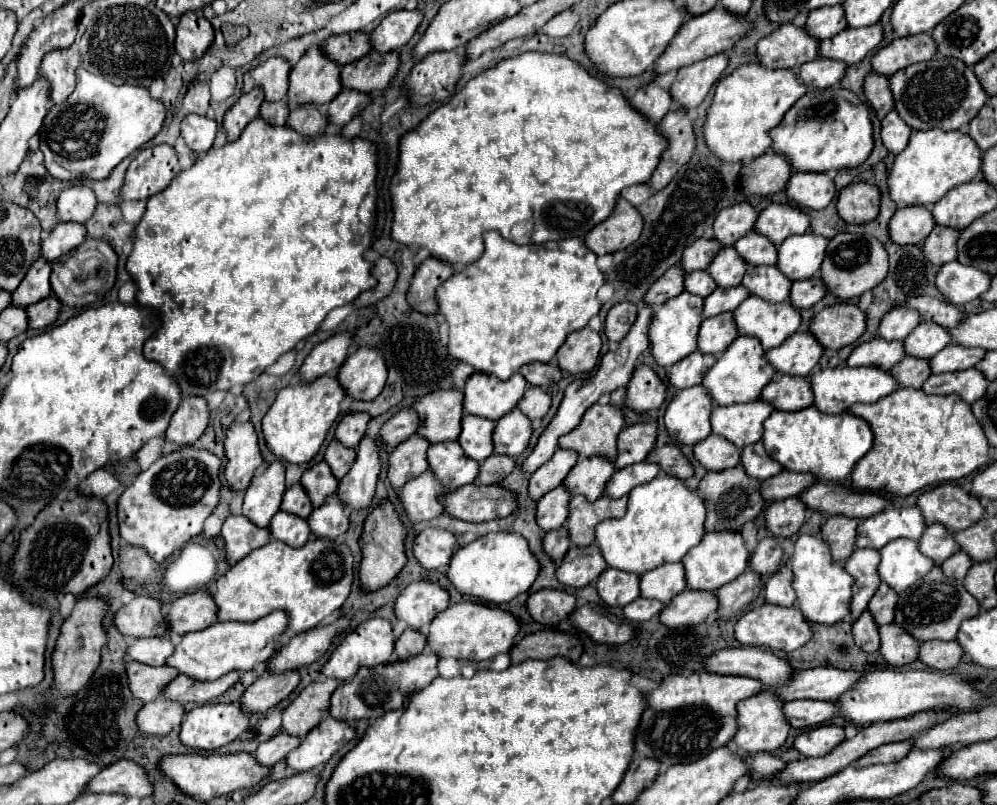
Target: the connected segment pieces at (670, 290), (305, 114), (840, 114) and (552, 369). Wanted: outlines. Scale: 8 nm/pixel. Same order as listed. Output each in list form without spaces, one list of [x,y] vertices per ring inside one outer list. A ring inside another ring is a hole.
[[[673,266],[671,270],[667,270],[645,294],[645,304],[647,306],[657,306],[657,304],[663,304],[667,302],[669,298],[677,296],[683,292],[683,278],[685,278],[685,272],[681,270],[681,266]]]
[[[303,106],[289,112],[287,126],[307,138],[317,138],[327,128],[327,118],[315,106]]]
[[[839,86],[827,88],[827,90],[817,90],[809,88],[807,94],[803,94],[783,116],[783,120],[771,128],[769,132],[773,144],[771,150],[785,156],[795,172],[825,172],[833,174],[845,168],[857,168],[863,164],[871,150],[873,150],[873,124],[869,118],[869,106],[861,102],[853,92],[843,90]]]
[[[525,364],[519,368],[519,374],[531,384],[539,388],[549,388],[561,380],[561,370],[555,364]]]

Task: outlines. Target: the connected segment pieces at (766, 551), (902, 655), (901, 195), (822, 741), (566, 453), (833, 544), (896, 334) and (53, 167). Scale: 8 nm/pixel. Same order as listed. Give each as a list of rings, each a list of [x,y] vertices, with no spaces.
[[[765,538],[757,544],[755,552],[749,558],[749,570],[753,570],[759,576],[773,574],[779,566],[779,560],[783,556],[783,550],[777,542],[777,538]]]
[[[887,624],[879,628],[881,636],[881,656],[891,666],[905,666],[917,660],[919,642],[913,640],[907,632],[903,632],[897,624]]]
[[[933,128],[933,130],[911,134],[907,148],[895,156],[893,168],[887,174],[887,188],[891,200],[897,206],[931,206],[937,200],[941,200],[951,188],[971,182],[979,174],[979,170],[981,170],[981,150],[975,148],[975,142],[969,138],[969,134],[963,134],[959,130],[943,132],[939,128]]]
[[[829,724],[829,726],[817,726],[813,730],[801,732],[793,746],[799,750],[801,756],[825,756],[829,754],[841,740],[845,738],[843,728]]]
[[[557,450],[549,462],[545,462],[535,474],[529,478],[529,496],[531,500],[539,500],[549,490],[563,484],[569,470],[575,466],[577,454],[571,450]]]
[[[829,516],[821,526],[821,538],[831,548],[831,556],[835,562],[845,562],[855,550],[855,518],[847,516]]]
[[[893,308],[891,312],[887,312],[877,328],[879,338],[883,340],[903,340],[907,336],[907,332],[911,332],[917,324],[919,324],[919,314],[911,308]]]
[[[79,68],[77,88],[65,102],[53,104],[39,130],[45,168],[57,180],[105,180],[121,160],[147,144],[163,128],[163,120],[163,104],[153,100],[145,88],[129,84],[115,86],[101,76]]]

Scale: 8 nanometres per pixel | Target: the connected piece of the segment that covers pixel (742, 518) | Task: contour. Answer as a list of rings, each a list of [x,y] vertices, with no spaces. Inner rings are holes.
[[[741,466],[727,468],[723,472],[707,472],[699,482],[697,494],[707,506],[707,520],[705,520],[707,532],[723,532],[723,530],[741,532],[743,524],[755,520],[765,506],[765,500],[759,494],[759,480],[749,478]]]

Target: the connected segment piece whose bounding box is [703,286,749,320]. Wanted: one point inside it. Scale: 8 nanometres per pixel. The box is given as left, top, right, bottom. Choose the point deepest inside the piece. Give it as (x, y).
(720, 301)

